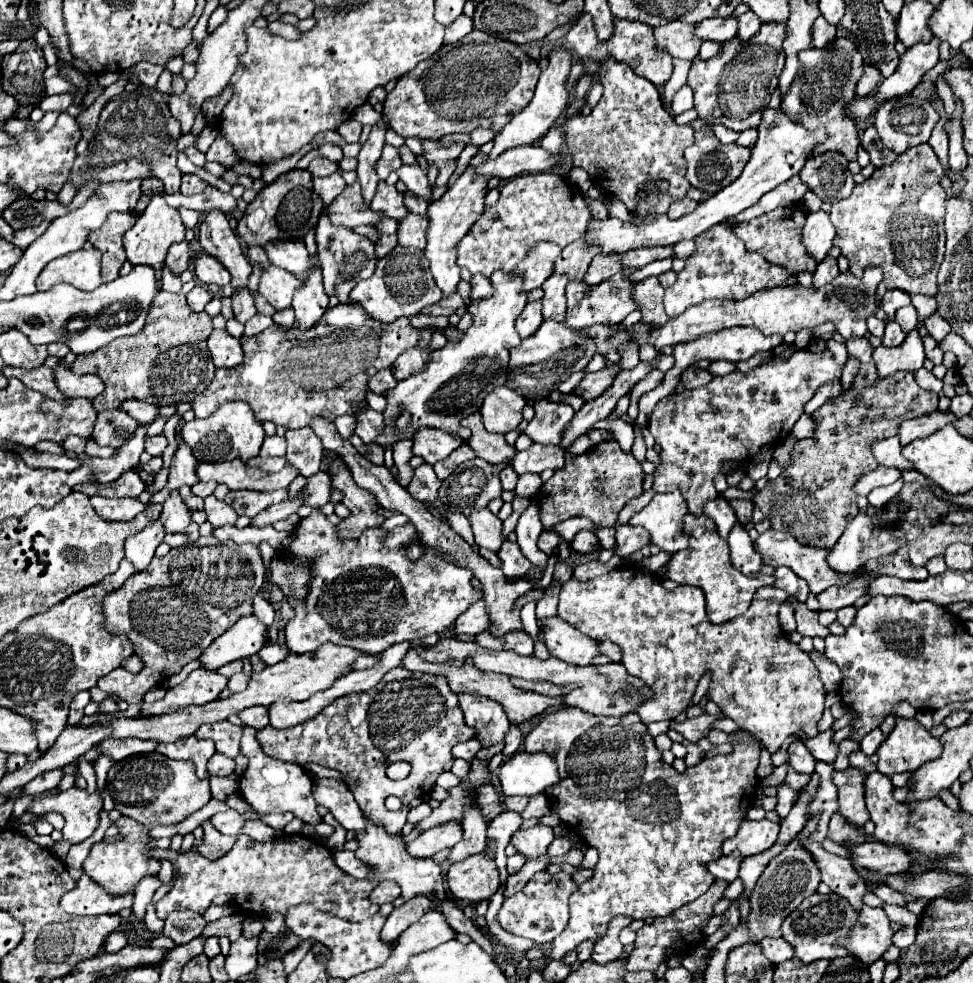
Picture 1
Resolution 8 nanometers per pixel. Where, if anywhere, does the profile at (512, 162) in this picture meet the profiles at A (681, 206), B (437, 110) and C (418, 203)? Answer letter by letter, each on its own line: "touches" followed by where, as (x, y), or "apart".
A: apart
B: apart
C: apart

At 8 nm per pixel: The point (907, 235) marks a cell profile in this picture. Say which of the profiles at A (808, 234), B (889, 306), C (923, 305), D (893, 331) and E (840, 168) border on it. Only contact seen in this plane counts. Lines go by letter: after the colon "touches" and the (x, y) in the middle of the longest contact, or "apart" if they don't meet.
A: touches (832, 226)
B: touches (897, 289)
C: touches (923, 293)
D: apart
E: touches (846, 197)

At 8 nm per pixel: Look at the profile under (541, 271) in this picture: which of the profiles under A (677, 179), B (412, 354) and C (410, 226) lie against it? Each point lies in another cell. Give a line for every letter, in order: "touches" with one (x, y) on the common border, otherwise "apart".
A: apart
B: apart
C: apart

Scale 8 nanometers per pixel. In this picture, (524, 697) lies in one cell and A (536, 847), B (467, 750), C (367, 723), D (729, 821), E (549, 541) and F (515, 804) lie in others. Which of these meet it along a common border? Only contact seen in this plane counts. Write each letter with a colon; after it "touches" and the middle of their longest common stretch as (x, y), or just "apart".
A: apart
B: apart
C: touches (431, 672)
D: touches (552, 709)
E: apart
F: apart

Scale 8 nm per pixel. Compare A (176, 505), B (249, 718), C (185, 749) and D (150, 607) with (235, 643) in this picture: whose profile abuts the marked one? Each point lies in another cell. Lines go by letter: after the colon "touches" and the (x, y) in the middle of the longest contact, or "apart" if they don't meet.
A: apart
B: apart
C: apart
D: touches (223, 633)

